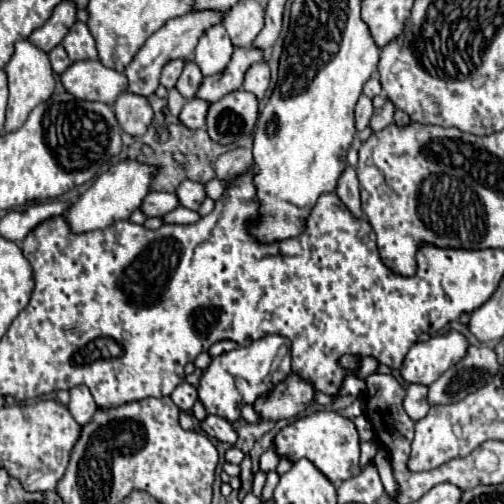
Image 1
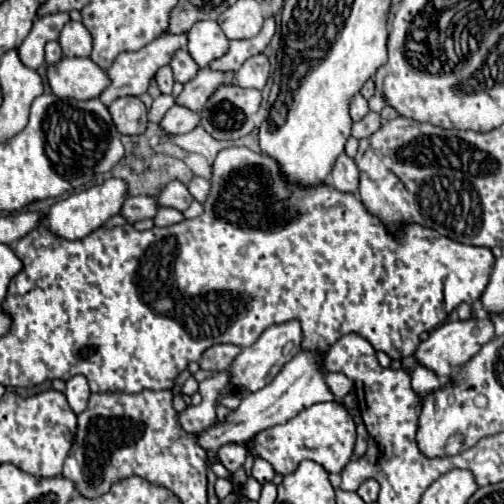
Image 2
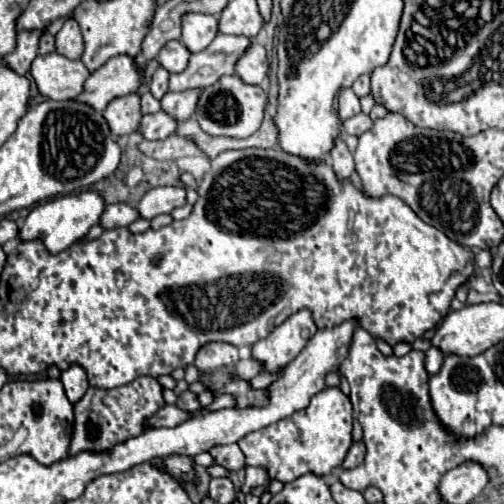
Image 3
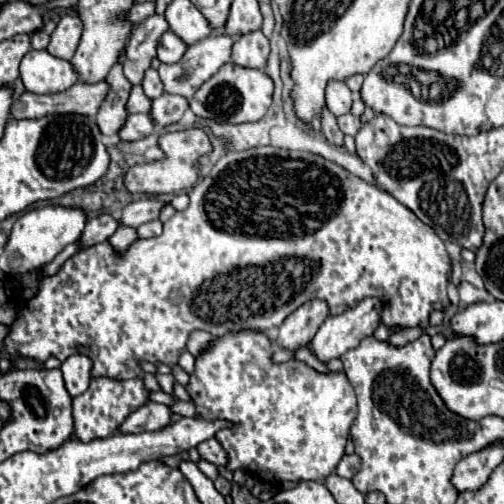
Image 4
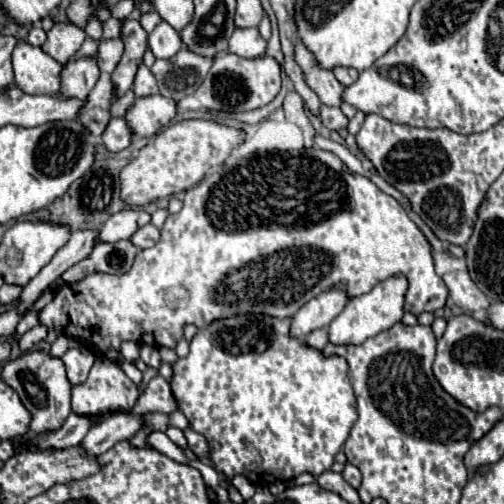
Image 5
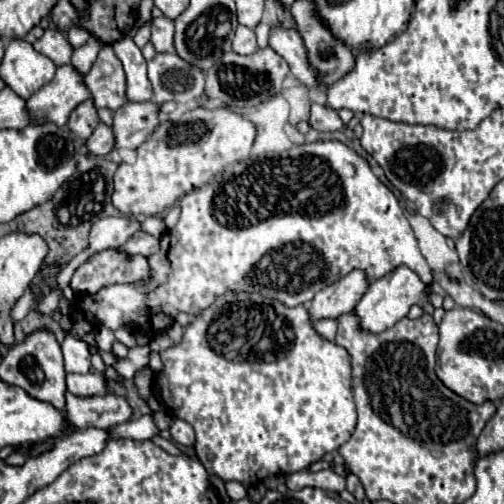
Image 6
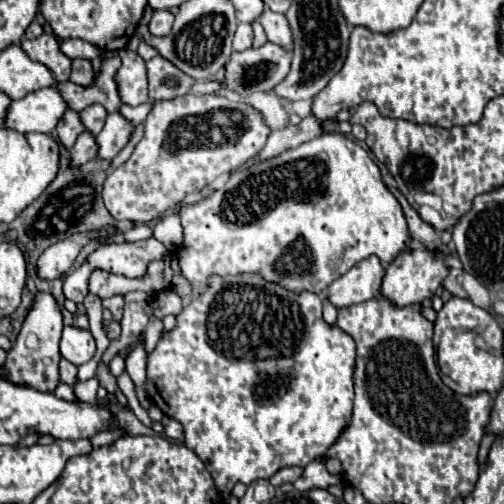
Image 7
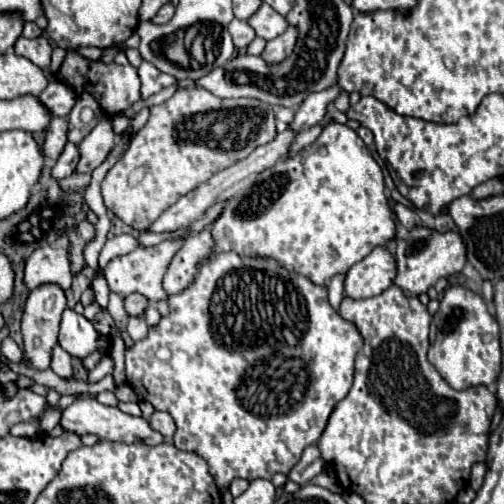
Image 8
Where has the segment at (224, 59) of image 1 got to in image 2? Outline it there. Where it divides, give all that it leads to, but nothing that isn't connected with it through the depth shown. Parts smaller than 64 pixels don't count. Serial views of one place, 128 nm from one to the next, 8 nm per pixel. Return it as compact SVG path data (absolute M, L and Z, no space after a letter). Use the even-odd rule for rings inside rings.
M214 20L196 22L188 30L188 52L200 68L208 68L212 60L224 56L224 52L228 52L228 44L230 40Z

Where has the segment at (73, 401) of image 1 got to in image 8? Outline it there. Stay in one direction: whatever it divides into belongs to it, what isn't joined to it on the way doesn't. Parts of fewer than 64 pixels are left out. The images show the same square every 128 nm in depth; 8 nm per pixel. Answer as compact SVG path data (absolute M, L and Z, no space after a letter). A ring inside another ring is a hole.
M64 310L62 322L60 322L60 338L58 344L72 356L72 358L84 358L92 352L108 352L110 342L104 340L90 320L86 320L82 314L76 314L74 310Z

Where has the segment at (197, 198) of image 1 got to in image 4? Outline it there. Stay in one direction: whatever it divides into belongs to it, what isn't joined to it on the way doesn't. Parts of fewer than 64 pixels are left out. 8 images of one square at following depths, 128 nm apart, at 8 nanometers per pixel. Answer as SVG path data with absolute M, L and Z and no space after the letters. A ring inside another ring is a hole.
M144 198L144 200L136 200L132 204L128 204L120 216L120 222L124 226L132 226L138 228L140 224L146 224L150 220L156 220L160 216L160 210L166 206L166 202L158 200L158 198Z

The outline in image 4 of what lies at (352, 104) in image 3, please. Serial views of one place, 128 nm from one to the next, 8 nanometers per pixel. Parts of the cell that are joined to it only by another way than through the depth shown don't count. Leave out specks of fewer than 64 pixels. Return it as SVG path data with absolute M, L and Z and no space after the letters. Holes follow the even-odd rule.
M330 82L326 86L326 104L334 116L344 116L352 108L352 92L344 82Z

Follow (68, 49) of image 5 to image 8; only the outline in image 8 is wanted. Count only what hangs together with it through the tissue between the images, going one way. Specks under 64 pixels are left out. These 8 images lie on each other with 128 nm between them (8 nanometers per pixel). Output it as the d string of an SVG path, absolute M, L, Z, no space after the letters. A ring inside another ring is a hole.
M20 36L14 44L16 54L32 60L38 68L48 68L50 66L50 56L52 56L52 44L48 42L46 36L28 40L24 36Z

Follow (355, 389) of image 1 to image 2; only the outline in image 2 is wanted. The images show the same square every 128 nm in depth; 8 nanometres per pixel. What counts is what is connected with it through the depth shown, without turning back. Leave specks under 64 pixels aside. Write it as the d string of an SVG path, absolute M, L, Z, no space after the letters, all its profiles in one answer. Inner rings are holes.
M327 373L326 384L338 400L342 400L346 394L352 392L352 380L348 380L348 376L342 373Z

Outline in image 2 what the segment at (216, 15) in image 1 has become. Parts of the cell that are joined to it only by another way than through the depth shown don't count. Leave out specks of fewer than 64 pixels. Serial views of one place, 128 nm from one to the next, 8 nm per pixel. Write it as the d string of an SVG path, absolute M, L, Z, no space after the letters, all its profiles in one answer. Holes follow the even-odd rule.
M164 30L160 36L156 36L156 40L152 40L152 44L146 44L144 48L140 48L140 50L136 50L136 52L122 52L122 54L118 56L118 60L114 60L112 68L108 70L108 76L110 76L112 82L110 82L110 86L100 94L100 100L108 106L108 104L112 104L116 98L120 98L120 96L142 96L142 94L148 90L148 86L150 86L152 78L156 76L158 68L170 64L170 62L172 62L172 56L174 56L178 50L186 48L186 46L188 46L188 34L186 34L186 32L172 36L172 32Z

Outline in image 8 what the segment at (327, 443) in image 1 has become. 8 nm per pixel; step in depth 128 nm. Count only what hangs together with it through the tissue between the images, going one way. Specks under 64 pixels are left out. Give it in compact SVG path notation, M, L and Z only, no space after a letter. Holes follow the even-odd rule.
M224 252L224 254L214 256L198 272L190 288L182 290L176 296L170 296L168 306L170 306L170 314L164 316L156 328L150 328L146 340L136 342L134 348L126 352L126 378L132 390L136 392L136 396L140 400L148 400L156 410L164 410L174 418L178 426L174 434L174 446L202 456L208 462L210 474L218 490L226 490L234 478L244 478L250 482L256 478L270 480L276 472L288 474L300 462L304 448L318 444L328 424L328 416L332 414L332 408L336 408L336 404L344 400L344 396L348 396L352 388L354 358L356 358L356 352L362 348L362 336L356 330L356 326L340 318L340 314L328 304L324 286L316 286L308 278L280 268L274 260L242 258L234 252Z

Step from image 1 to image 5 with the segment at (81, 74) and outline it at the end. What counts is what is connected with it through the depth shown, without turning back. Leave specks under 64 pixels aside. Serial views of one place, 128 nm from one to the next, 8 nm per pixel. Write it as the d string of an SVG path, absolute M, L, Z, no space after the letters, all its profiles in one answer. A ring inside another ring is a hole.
M20 42L12 54L14 84L26 94L56 94L64 64L56 62L42 48Z

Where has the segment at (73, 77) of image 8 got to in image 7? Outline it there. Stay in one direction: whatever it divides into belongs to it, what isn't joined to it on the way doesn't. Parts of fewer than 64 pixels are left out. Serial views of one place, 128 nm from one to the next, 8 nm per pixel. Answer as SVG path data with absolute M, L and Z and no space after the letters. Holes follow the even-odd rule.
M128 48L120 50L122 66L116 74L116 82L120 88L120 98L128 106L140 106L148 102L148 78L146 78L146 62Z

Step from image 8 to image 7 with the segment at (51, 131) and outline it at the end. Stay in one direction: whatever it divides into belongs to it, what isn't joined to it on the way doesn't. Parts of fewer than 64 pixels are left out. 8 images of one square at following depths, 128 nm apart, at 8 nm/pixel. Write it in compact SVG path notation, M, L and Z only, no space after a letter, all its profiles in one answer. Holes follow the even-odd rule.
M64 112L62 120L56 126L58 130L58 138L66 148L72 148L72 144L76 142L76 138L84 132L84 124L80 124L80 114L78 112Z

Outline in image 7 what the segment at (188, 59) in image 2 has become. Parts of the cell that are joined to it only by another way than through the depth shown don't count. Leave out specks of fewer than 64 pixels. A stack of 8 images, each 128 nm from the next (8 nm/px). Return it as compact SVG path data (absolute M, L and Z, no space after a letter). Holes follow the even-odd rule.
M160 10L160 12L154 12L148 28L152 36L168 36L168 32L172 30L172 22L174 22L174 16L166 10Z

